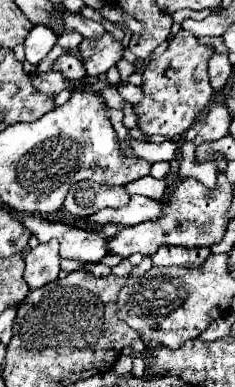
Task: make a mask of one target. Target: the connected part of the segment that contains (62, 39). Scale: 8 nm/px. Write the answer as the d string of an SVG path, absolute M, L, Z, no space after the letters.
M68 32L68 34L58 36L58 42L56 44L60 48L64 48L64 50L74 50L76 44L78 44L78 40L82 40L82 36L78 36L78 32Z

